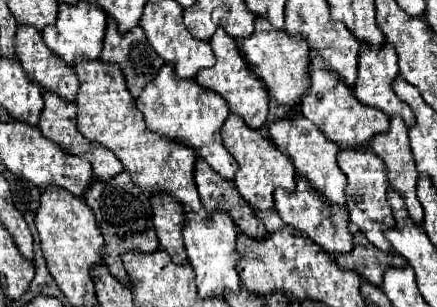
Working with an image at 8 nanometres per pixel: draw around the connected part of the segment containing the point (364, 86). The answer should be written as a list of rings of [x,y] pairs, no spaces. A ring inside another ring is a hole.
[[[361,44],[361,52],[359,52],[359,76],[357,76],[357,82],[355,82],[355,96],[359,102],[367,104],[367,106],[373,106],[373,108],[379,108],[383,110],[387,116],[395,116],[399,114],[407,126],[413,126],[413,110],[393,92],[393,80],[397,76],[397,52],[395,48],[391,48],[391,44],[383,44],[381,48],[369,48],[369,44]]]

